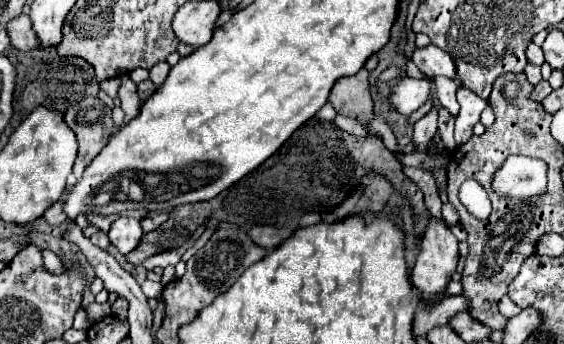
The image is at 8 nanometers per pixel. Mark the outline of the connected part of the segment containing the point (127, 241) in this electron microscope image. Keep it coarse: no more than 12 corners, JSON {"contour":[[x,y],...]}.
{"contour":[[119,216],[109,240],[121,254],[137,248],[139,220]]}

